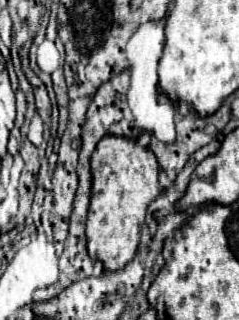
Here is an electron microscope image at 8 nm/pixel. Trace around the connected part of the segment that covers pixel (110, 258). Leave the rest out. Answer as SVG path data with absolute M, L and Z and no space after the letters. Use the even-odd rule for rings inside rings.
M105 135L91 155L91 171L93 191L87 217L87 249L93 259L103 261L105 269L123 269L135 257L147 207L161 191L157 181L159 163L153 151L135 139Z

